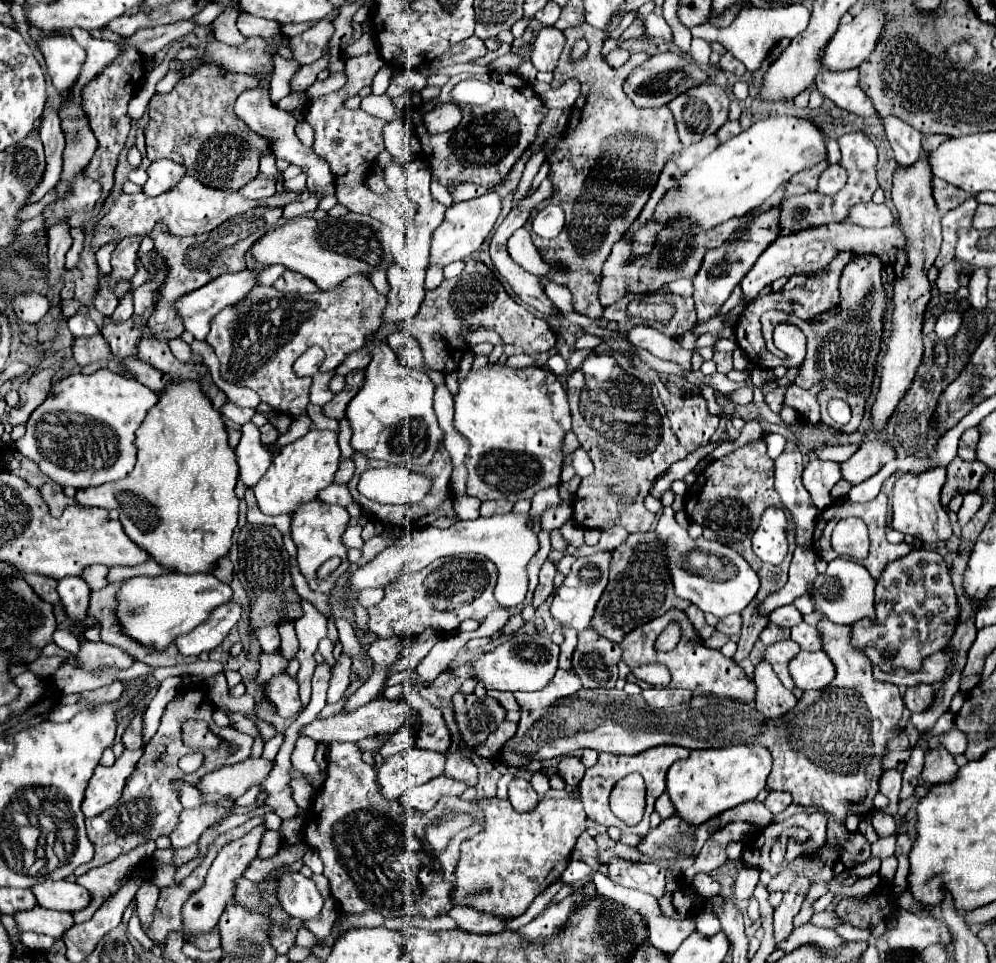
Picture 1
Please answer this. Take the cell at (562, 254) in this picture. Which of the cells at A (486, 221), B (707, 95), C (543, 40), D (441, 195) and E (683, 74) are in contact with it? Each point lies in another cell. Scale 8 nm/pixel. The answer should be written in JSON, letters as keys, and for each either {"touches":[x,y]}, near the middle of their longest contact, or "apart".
{"A":"apart","B":{"touches":[675,125]},"C":{"touches":[561,51]},"D":"apart","E":{"touches":[629,97]}}

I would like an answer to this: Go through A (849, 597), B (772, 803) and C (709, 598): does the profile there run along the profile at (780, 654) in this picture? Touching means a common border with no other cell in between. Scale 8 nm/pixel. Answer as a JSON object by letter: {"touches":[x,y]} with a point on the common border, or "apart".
{"A":"apart","B":"apart","C":"apart"}

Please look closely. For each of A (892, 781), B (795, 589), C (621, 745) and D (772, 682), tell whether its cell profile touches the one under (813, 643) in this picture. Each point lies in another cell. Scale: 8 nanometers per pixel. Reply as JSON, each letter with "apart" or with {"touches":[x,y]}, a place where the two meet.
{"A":"apart","B":"apart","C":{"touches":[821,637]},"D":"apart"}

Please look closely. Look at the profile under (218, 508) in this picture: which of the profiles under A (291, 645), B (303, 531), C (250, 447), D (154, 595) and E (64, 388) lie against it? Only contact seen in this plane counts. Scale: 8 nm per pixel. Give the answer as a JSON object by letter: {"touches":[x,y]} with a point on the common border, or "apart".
{"A":"apart","B":"apart","C":{"touches":[237,462]},"D":{"touches":[192,573]},"E":{"touches":[134,451]}}

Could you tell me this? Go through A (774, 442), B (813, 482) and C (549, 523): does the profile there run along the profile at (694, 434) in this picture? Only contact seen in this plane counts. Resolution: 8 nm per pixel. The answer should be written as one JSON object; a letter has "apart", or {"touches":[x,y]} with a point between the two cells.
{"A":"apart","B":"apart","C":{"touches":[570,510]}}

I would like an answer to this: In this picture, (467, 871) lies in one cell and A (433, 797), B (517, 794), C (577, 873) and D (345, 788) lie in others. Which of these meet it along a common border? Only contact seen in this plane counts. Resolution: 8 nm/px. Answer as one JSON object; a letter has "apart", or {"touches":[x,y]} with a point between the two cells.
{"A":"apart","B":{"touches":[521,812]},"C":{"touches":[565,868]},"D":{"touches":[460,856]}}

